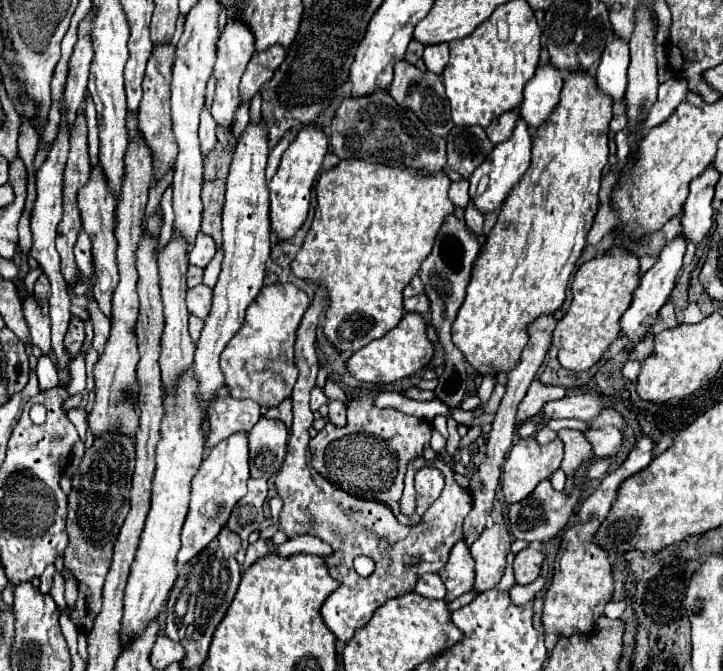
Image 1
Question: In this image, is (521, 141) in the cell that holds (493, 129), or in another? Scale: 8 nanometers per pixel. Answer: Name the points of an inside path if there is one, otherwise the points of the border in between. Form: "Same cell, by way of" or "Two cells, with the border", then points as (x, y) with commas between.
Two cells, with the border (495, 145), (509, 140), (514, 133), (518, 120), (521, 119)

